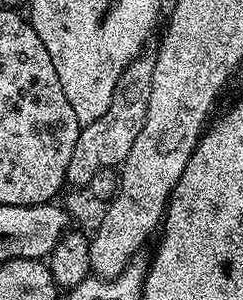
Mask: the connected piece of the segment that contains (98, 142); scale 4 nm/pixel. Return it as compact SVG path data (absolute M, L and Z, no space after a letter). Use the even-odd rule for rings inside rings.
M143 52L128 64L118 81L116 92L112 96L112 104L108 104L108 112L96 120L85 123L78 131L76 148L72 152L72 160L68 160L67 183L72 187L89 187L92 176L100 172L100 168L121 167L128 152L132 152L132 144L136 144L136 136L144 129L144 120L148 117L148 99L152 97L152 68L155 55Z

